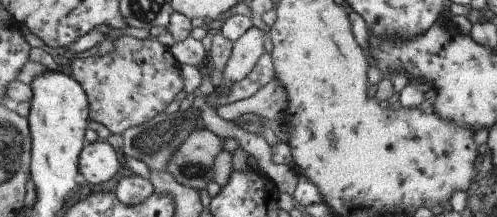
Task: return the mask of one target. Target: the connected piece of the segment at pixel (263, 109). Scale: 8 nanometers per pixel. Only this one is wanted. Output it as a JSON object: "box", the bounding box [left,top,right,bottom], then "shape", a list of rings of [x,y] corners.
{"box":[216,77,286,121],"shape":[[[275,77],[259,88],[252,96],[216,108],[218,118],[234,121],[239,116],[252,113],[267,120],[277,121],[286,108],[286,93]]]}

